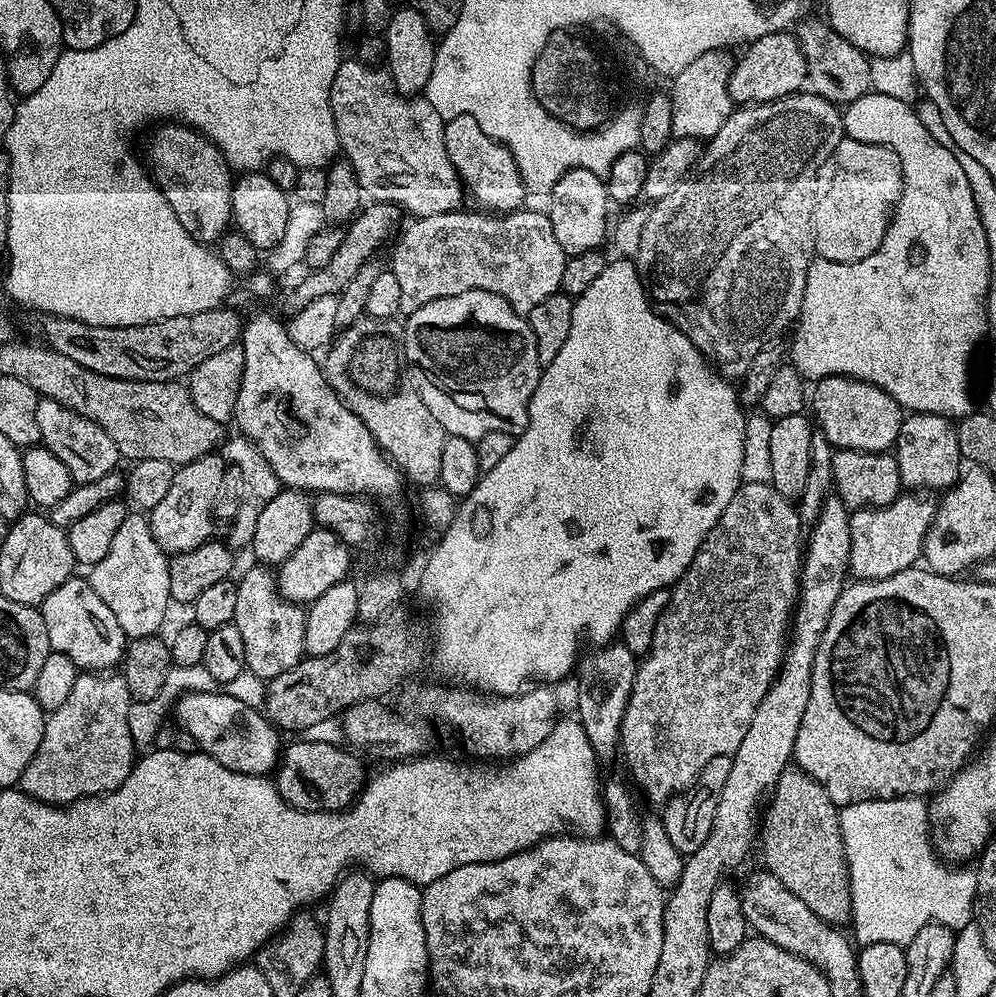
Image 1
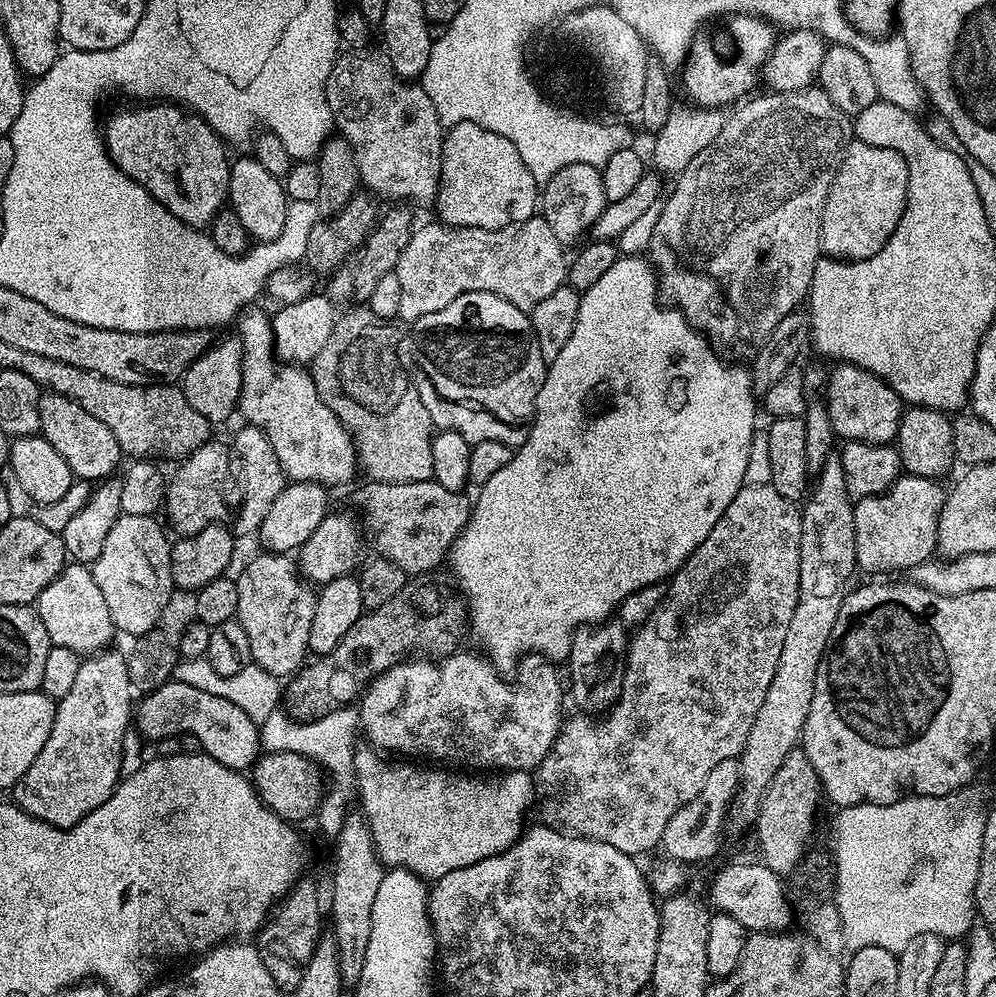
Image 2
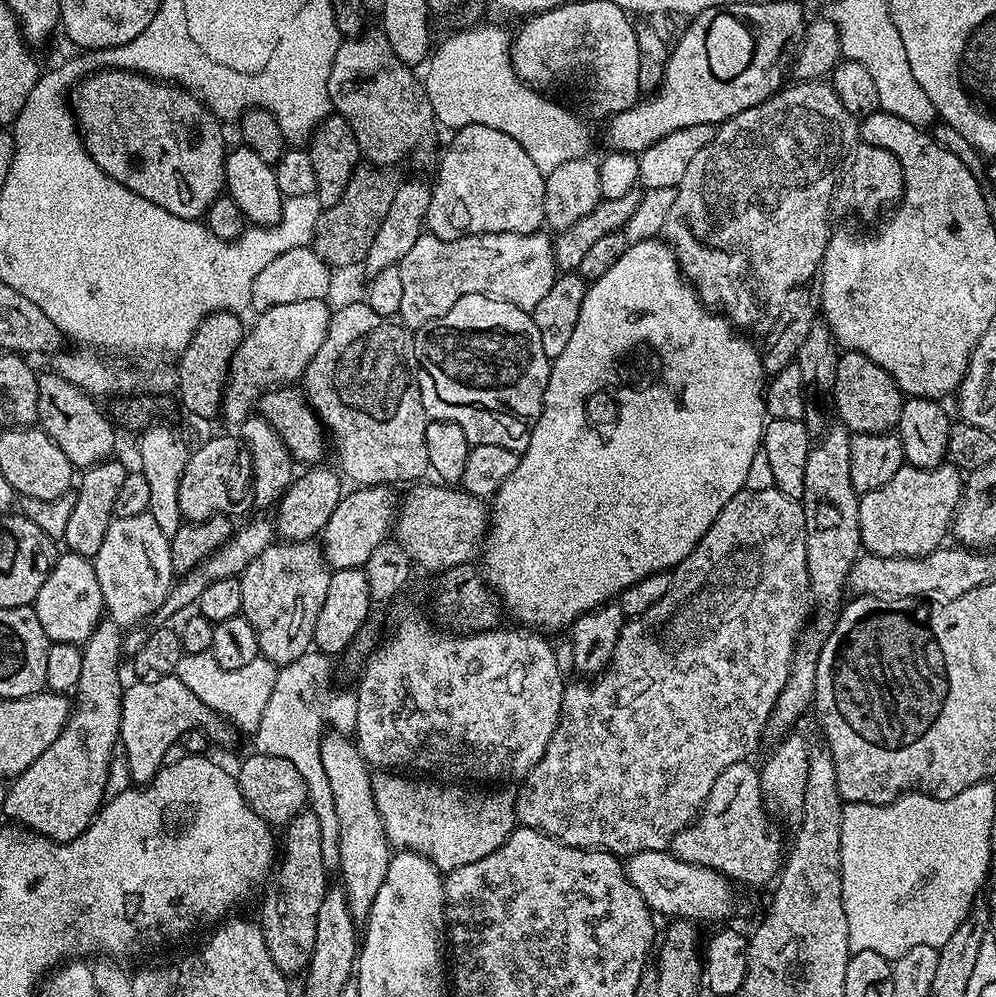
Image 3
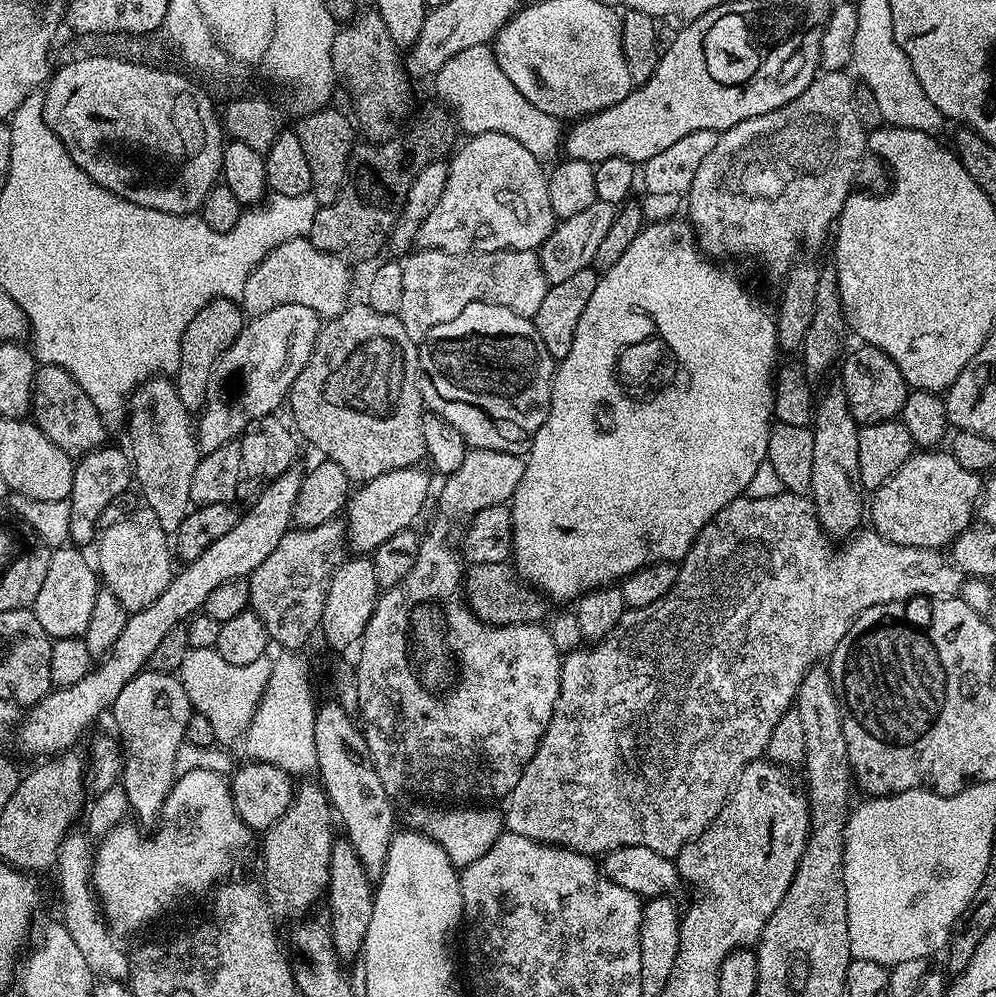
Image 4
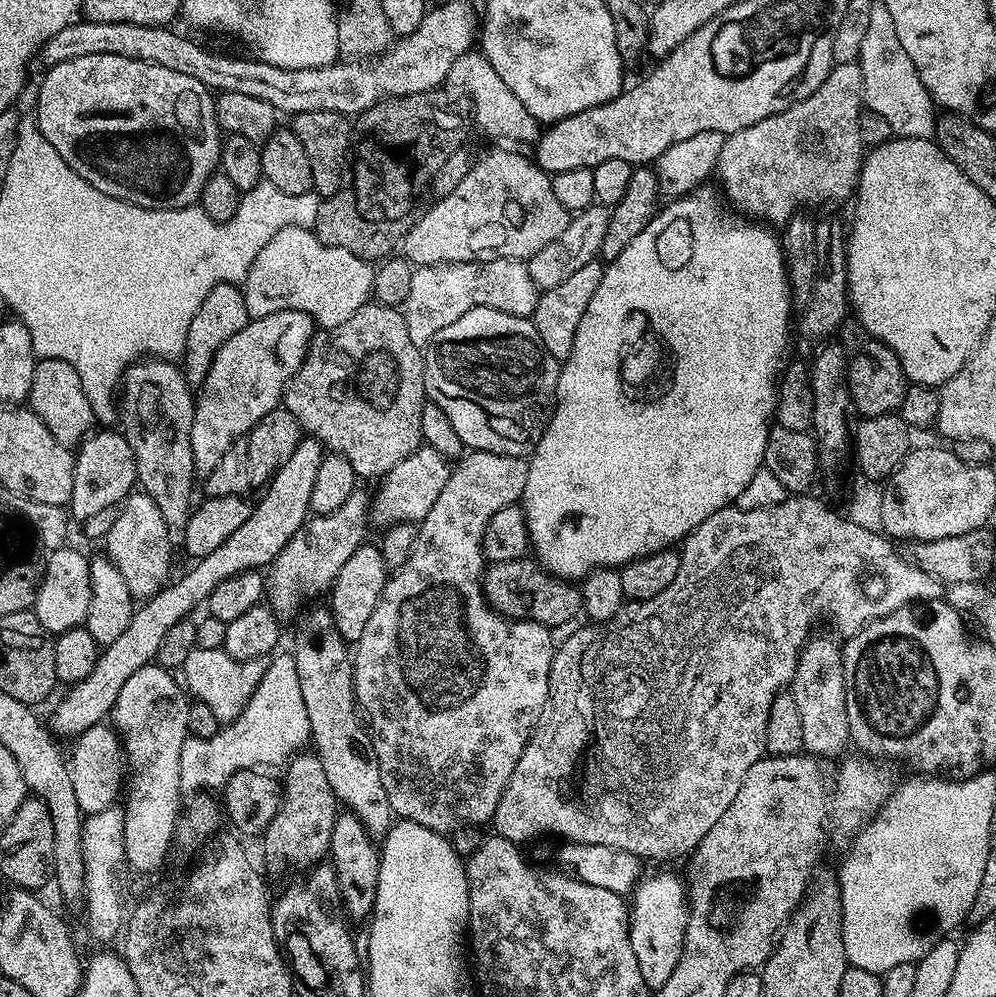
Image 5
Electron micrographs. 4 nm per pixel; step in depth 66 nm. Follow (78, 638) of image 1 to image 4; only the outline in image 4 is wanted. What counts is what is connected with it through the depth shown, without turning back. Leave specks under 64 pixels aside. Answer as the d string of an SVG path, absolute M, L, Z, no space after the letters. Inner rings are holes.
M65 546L49 555L46 579L30 609L38 622L42 622L42 630L46 630L53 640L83 637L86 626L90 626L90 614L94 611L94 598L98 591L98 572L89 557L87 560L80 552L83 551L79 547Z

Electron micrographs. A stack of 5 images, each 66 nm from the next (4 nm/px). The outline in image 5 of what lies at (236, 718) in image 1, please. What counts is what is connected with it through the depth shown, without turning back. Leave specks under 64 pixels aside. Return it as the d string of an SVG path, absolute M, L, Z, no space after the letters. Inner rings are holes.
M155 663L146 665L142 670L138 670L138 674L132 675L126 681L126 686L122 686L122 694L118 694L118 702L112 708L110 713L111 723L114 725L121 745L126 757L126 799L123 801L123 808L125 812L125 858L127 865L131 868L137 868L140 872L156 872L164 864L164 859L168 856L168 847L173 847L174 837L176 835L176 821L182 811L182 789L180 787L180 743L184 737L188 735L188 727L186 726L186 710L190 703L189 697L186 695L185 689L178 683L171 671L167 668L161 668Z

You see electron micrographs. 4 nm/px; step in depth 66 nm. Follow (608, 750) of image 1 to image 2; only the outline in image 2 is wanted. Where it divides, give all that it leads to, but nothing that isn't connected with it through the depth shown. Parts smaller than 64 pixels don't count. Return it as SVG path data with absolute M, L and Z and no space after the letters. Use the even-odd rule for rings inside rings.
M609 618L599 624L590 624L587 626L581 626L576 629L576 633L574 634L574 638L572 639L572 645L570 646L570 654L568 655L568 659L566 661L566 667L568 667L568 672L572 675L572 692L570 688L570 696L576 699L576 704L581 713L584 714L604 714L607 713L608 709L615 704L616 699L620 697L620 691L622 690L622 686L624 685L624 665L628 659L628 642L630 639L629 629L624 627L622 621L618 618Z

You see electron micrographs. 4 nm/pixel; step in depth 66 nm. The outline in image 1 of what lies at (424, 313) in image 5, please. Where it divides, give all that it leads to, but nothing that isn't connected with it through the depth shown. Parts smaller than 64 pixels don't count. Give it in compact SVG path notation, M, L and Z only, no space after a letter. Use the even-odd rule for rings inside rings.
M525 210L507 214L464 211L413 219L412 225L399 233L390 269L394 277L398 278L399 289L402 290L401 313L418 310L426 306L426 302L434 302L438 298L450 298L454 294L466 294L470 290L486 290L490 294L501 296L516 312L527 314L534 310L534 306L538 306L538 302L543 302L545 298L550 298L550 294L560 291L566 257L562 246L558 246L558 238L554 238L554 226L550 226L547 214L543 211L524 212Z

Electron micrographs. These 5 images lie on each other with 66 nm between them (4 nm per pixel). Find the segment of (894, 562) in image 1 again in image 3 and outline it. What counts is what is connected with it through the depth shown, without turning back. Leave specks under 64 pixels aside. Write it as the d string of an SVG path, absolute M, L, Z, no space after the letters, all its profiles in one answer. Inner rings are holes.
M945 462L936 468L915 468L905 463L903 468L878 490L870 490L860 496L858 522L860 523L860 543L873 556L925 556L945 543L944 535L949 535L952 522L956 518L956 507L964 490L964 480L959 468Z

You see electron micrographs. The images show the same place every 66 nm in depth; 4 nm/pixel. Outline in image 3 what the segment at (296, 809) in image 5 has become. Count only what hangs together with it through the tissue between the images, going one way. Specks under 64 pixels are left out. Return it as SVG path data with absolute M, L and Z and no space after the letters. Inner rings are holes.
M305 810L283 829L282 855L278 860L278 867L271 877L270 885L272 889L268 892L268 897L264 900L264 905L260 908L258 923L262 934L266 938L266 950L270 950L270 958L274 958L274 966L286 974L292 972L303 973L307 969L308 963L312 960L314 950L314 938L318 934L318 910L322 906L322 898L330 887L330 873L324 868L322 862L322 826L320 819L311 810Z

